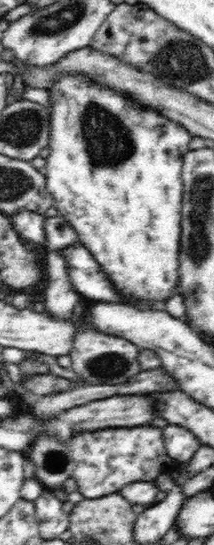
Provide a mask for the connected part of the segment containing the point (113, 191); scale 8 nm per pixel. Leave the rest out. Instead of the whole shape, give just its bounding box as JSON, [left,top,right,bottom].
[45,73,192,310]

